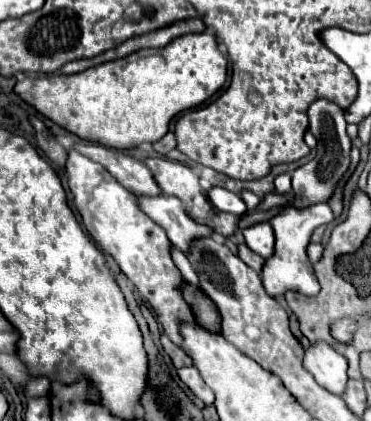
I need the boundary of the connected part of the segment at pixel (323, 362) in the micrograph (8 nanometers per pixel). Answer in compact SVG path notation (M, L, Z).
M317 341L305 349L305 369L327 391L339 395L347 383L347 359L337 353L329 343Z

